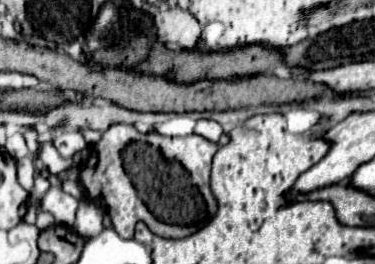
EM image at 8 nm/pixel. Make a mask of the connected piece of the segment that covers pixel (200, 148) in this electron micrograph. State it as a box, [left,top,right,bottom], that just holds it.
[164,135,228,211]

